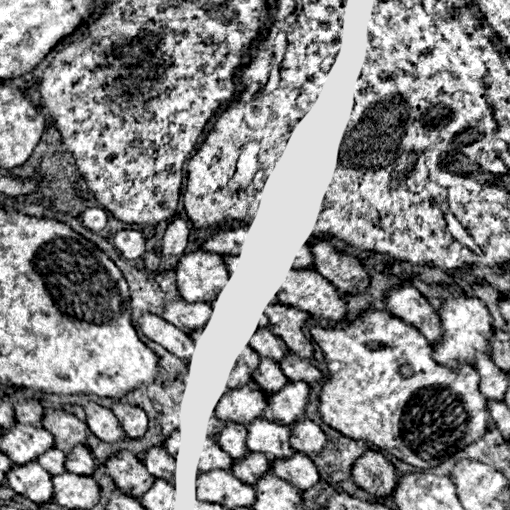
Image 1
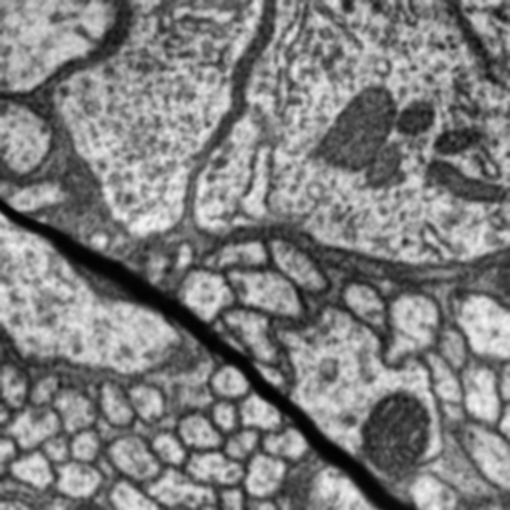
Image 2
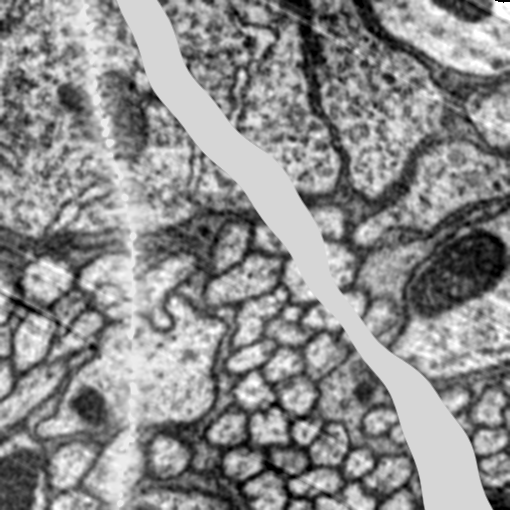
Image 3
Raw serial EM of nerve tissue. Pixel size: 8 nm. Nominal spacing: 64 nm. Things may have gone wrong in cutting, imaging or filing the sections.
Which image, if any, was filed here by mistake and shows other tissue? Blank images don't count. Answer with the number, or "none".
none

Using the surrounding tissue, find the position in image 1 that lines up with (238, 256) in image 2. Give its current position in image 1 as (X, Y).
(225, 238)

